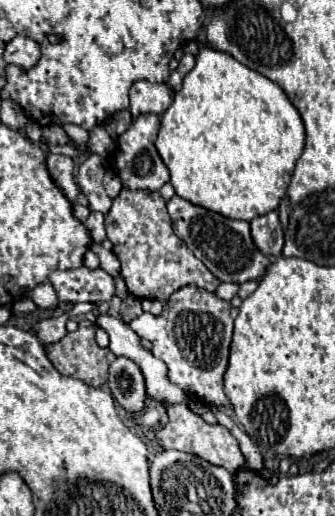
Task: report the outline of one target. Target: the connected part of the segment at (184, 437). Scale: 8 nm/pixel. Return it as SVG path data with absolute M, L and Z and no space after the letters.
M162 404L168 412L168 422L156 430L156 440L158 444L164 448L164 450L180 450L180 452L188 452L188 454L194 454L210 464L216 464L216 466L222 466L230 472L236 472L240 466L244 466L244 456L238 448L238 442L236 438L220 424L206 424L202 420L202 416L194 414L186 404Z

